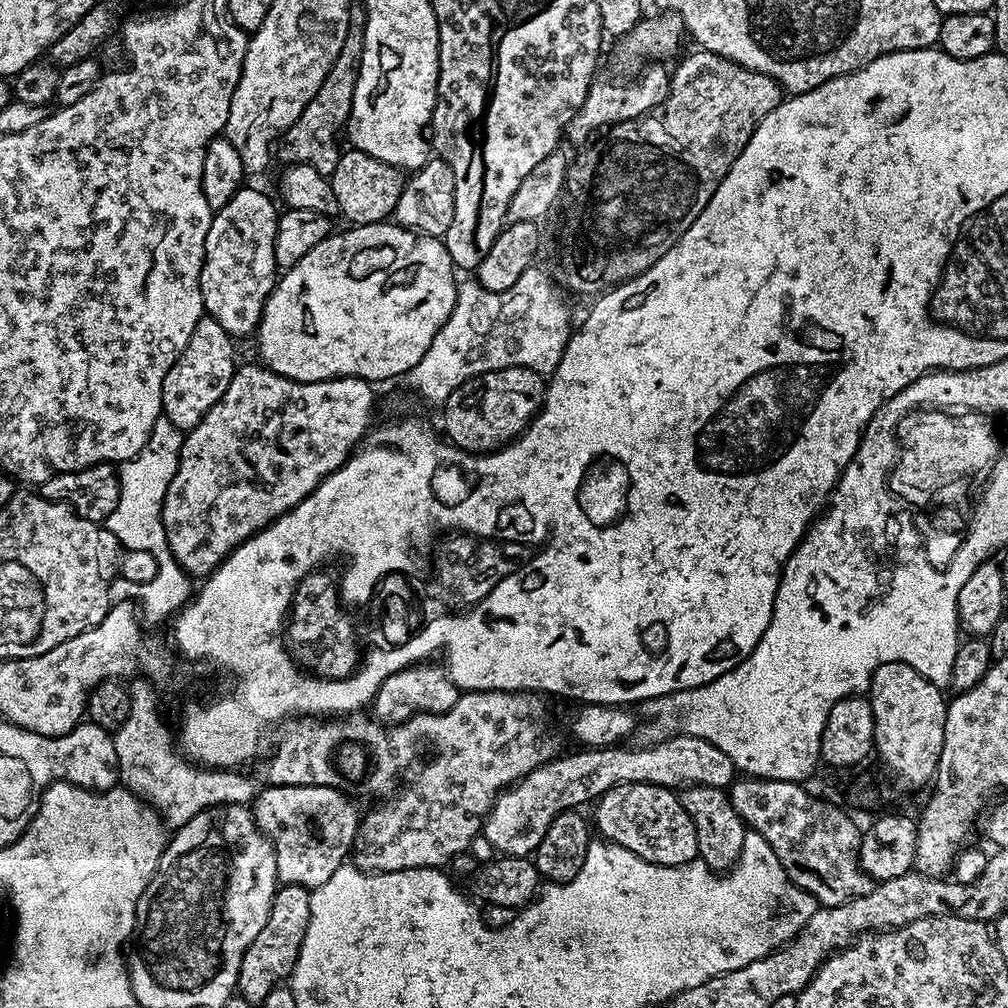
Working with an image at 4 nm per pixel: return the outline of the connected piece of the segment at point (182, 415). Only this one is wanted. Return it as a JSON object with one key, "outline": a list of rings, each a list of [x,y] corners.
{"outline":[[[207,314],[200,317],[198,326],[194,326],[194,334],[190,334],[190,342],[186,342],[186,350],[178,354],[174,366],[166,370],[166,378],[162,378],[162,416],[169,420],[175,428],[188,433],[196,428],[202,418],[226,394],[226,386],[230,386],[230,378],[238,367],[234,337],[213,316]]]}

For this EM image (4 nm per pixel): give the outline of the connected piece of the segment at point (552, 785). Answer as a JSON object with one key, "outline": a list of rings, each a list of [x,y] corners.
{"outline":[[[677,734],[662,743],[611,748],[580,748],[572,754],[557,755],[516,785],[505,788],[496,797],[491,810],[485,816],[482,836],[485,843],[501,855],[533,855],[557,814],[574,810],[584,802],[593,803],[610,789],[622,784],[654,784],[675,789],[683,786],[699,786],[727,789],[735,783],[737,770],[730,758],[705,739]]]}

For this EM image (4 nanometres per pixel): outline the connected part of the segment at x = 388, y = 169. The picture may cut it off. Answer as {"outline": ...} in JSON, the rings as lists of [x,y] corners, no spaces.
{"outline":[[[355,150],[341,151],[338,166],[334,166],[331,177],[334,198],[338,198],[339,215],[348,219],[349,225],[383,224],[395,213],[398,198],[404,189],[405,173],[399,168],[390,166],[386,162],[378,162],[378,158],[370,158],[366,154]]]}

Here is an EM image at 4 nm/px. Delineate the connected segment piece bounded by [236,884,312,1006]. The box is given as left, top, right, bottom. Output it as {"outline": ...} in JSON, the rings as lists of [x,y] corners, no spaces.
{"outline":[[[280,884],[277,887],[270,918],[266,918],[266,926],[258,933],[258,938],[250,942],[246,954],[242,958],[242,966],[238,970],[236,992],[239,999],[250,1006],[258,1006],[270,994],[270,990],[281,987],[291,977],[292,967],[302,946],[302,938],[306,938],[306,926],[310,926],[311,891],[294,884]]]}

